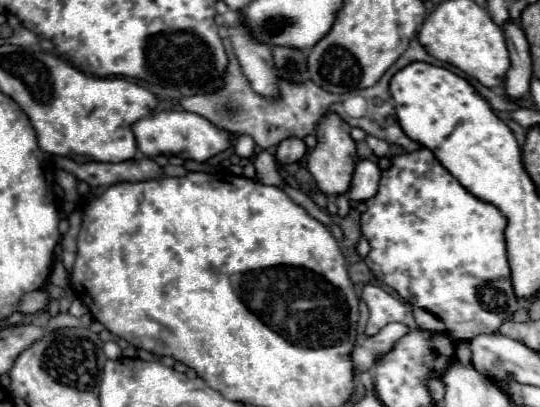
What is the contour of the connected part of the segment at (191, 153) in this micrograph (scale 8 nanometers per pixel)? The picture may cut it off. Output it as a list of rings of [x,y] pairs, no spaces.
[[[185,110],[159,112],[149,118],[141,118],[137,124],[133,124],[133,134],[137,138],[137,148],[147,158],[155,158],[159,154],[165,154],[165,156],[183,156],[183,158],[191,158],[197,162],[207,162],[231,146],[231,140],[229,140],[231,134],[227,130],[217,130],[203,116],[197,116],[193,112],[185,112]]]

